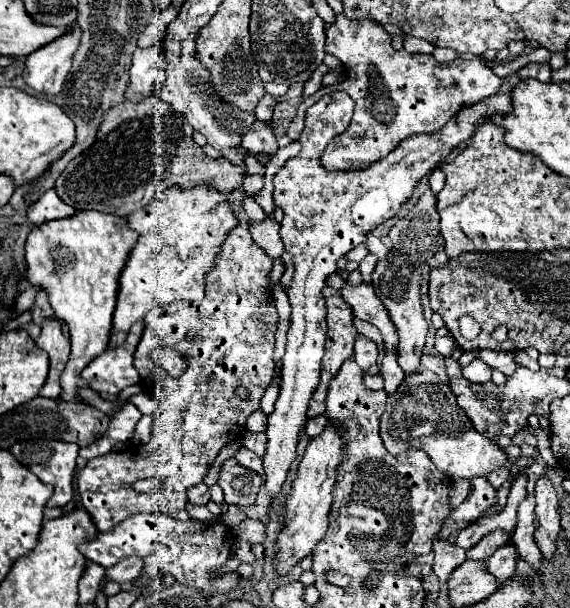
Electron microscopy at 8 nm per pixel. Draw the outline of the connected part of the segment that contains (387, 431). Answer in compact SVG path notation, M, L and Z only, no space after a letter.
M431 372L407 374L399 390L387 398L387 410L381 416L381 438L391 454L421 448L449 478L487 476L491 470L509 466L505 452L471 426L471 420L455 404L449 384Z

